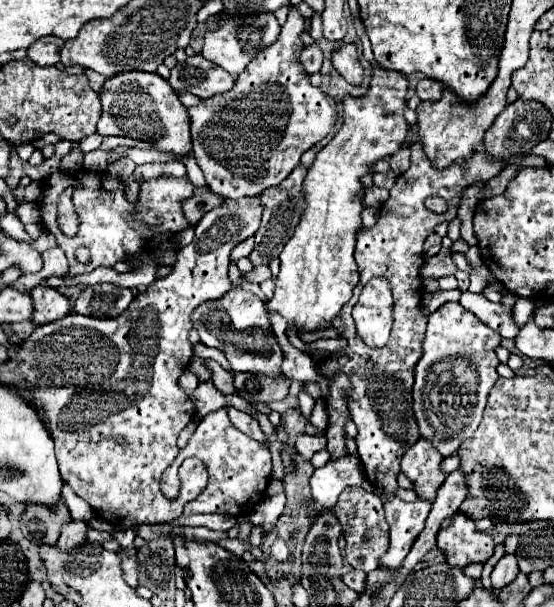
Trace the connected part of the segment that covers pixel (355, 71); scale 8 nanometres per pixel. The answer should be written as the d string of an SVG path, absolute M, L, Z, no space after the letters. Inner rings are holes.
M343 45L339 51L333 53L331 63L347 83L351 83L351 85L363 83L363 69L361 69L359 57L357 57L355 45Z

